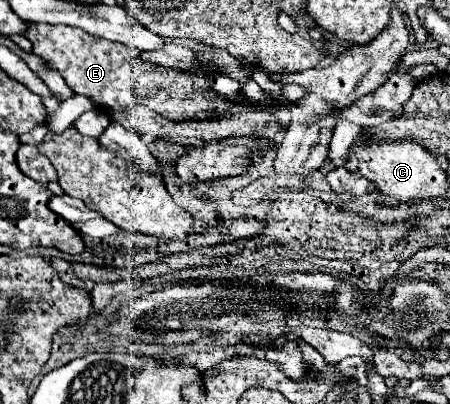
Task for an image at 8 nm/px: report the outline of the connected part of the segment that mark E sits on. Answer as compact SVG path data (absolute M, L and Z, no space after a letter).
M28 23L26 37L32 41L32 51L44 57L52 67L60 71L66 79L66 85L74 93L90 95L94 103L100 107L118 111L134 105L148 105L152 111L160 113L160 117L170 121L184 119L214 119L220 117L222 111L228 109L226 97L218 95L208 79L200 79L180 69L166 69L140 59L136 49L124 47L122 43L112 43L102 37L88 35L76 27L64 25L44 25L44 23Z

